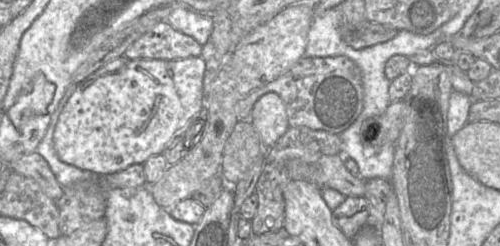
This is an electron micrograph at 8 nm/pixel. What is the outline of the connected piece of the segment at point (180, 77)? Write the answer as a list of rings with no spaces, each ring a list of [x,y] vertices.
[[[123,55],[110,61],[80,83],[63,108],[53,135],[59,158],[96,175],[107,175],[162,154],[173,136],[202,110],[205,70],[201,56],[160,60],[130,59]]]

